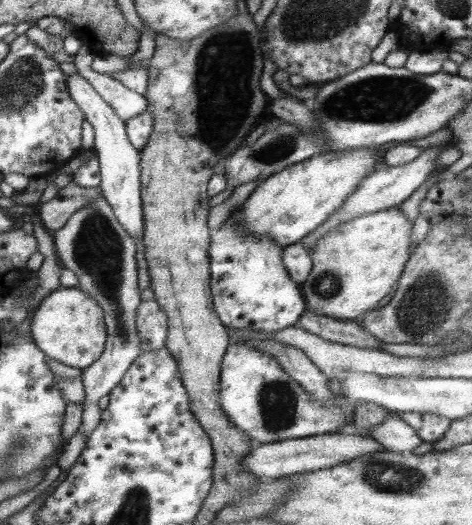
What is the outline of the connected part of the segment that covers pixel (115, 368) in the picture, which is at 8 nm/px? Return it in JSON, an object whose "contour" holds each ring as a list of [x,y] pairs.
{"contour":[[[95,195],[95,199],[91,203],[76,210],[67,222],[56,231],[51,233],[51,237],[55,246],[57,262],[65,266],[77,277],[77,288],[81,289],[85,294],[93,297],[96,303],[100,305],[101,312],[104,315],[104,324],[107,328],[107,342],[103,354],[99,355],[95,363],[91,363],[84,372],[81,372],[80,379],[82,381],[83,391],[85,391],[85,402],[83,402],[81,412],[81,424],[77,428],[77,432],[84,435],[85,441],[89,433],[96,430],[96,426],[100,423],[101,416],[97,402],[101,396],[107,396],[113,391],[123,379],[125,371],[131,366],[133,360],[141,352],[140,337],[136,330],[136,310],[140,306],[139,290],[137,288],[137,271],[135,264],[135,244],[132,237],[129,236],[127,230],[116,219],[112,212],[112,207],[102,195]]]}

